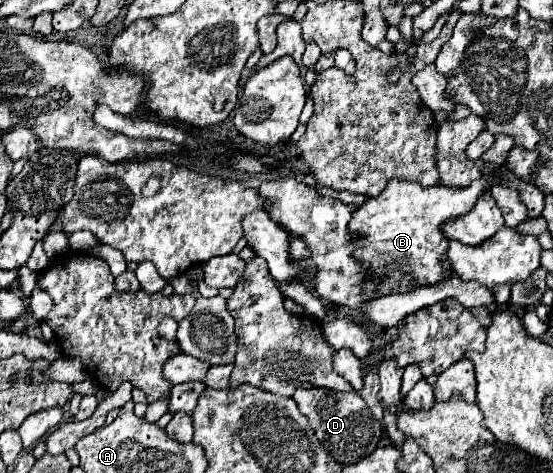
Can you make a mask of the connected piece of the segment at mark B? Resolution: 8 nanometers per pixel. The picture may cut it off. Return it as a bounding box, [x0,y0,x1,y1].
[349,177,491,297]

